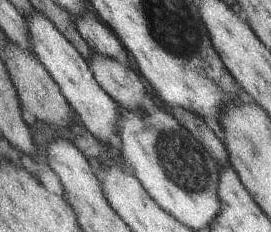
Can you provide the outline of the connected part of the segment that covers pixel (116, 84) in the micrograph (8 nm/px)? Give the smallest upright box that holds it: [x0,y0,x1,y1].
[88,53,149,111]

